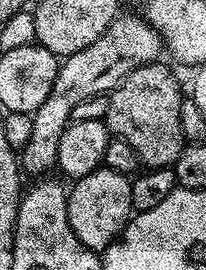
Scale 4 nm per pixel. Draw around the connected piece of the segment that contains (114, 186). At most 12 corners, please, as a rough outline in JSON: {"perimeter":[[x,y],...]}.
{"perimeter":[[101,166],[67,191],[81,245],[102,253],[132,219],[131,179]]}

